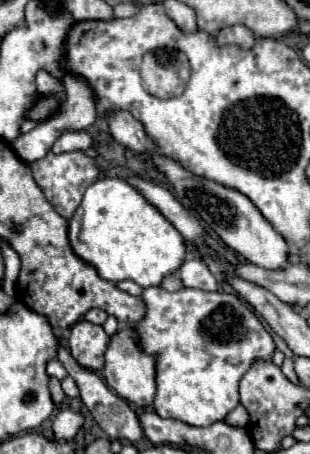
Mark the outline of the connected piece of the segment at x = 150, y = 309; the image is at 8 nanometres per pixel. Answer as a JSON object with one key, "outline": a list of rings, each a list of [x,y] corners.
{"outline":[[[148,287],[148,289],[144,289],[144,293],[140,295],[140,299],[142,299],[144,305],[146,305],[146,315],[144,315],[140,321],[136,321],[136,323],[132,325],[132,329],[134,329],[134,333],[136,333],[134,339],[136,339],[136,343],[142,347],[142,351],[156,357],[156,387],[158,387],[158,391],[156,391],[156,397],[154,397],[154,411],[156,411],[160,417],[176,419],[176,421],[182,421],[182,423],[194,425],[194,427],[208,427],[208,425],[212,425],[212,423],[216,423],[216,421],[224,421],[224,417],[240,403],[238,383],[240,383],[242,375],[250,369],[250,363],[254,363],[254,359],[272,361],[272,355],[274,355],[276,345],[274,345],[270,333],[264,329],[262,321],[256,317],[256,313],[252,311],[252,307],[246,305],[244,299],[240,299],[238,295],[232,295],[232,293],[218,293],[218,291],[216,291],[216,293],[210,293],[210,291],[188,289],[188,287],[170,293],[170,291],[162,289],[162,287]]]}

